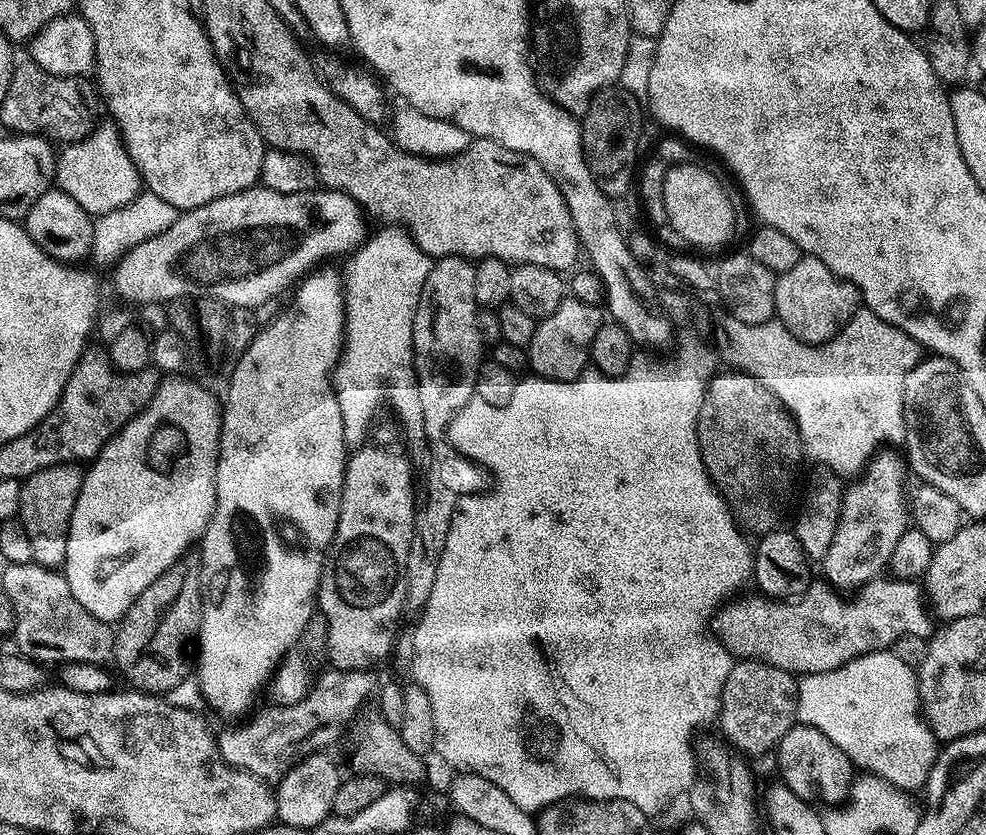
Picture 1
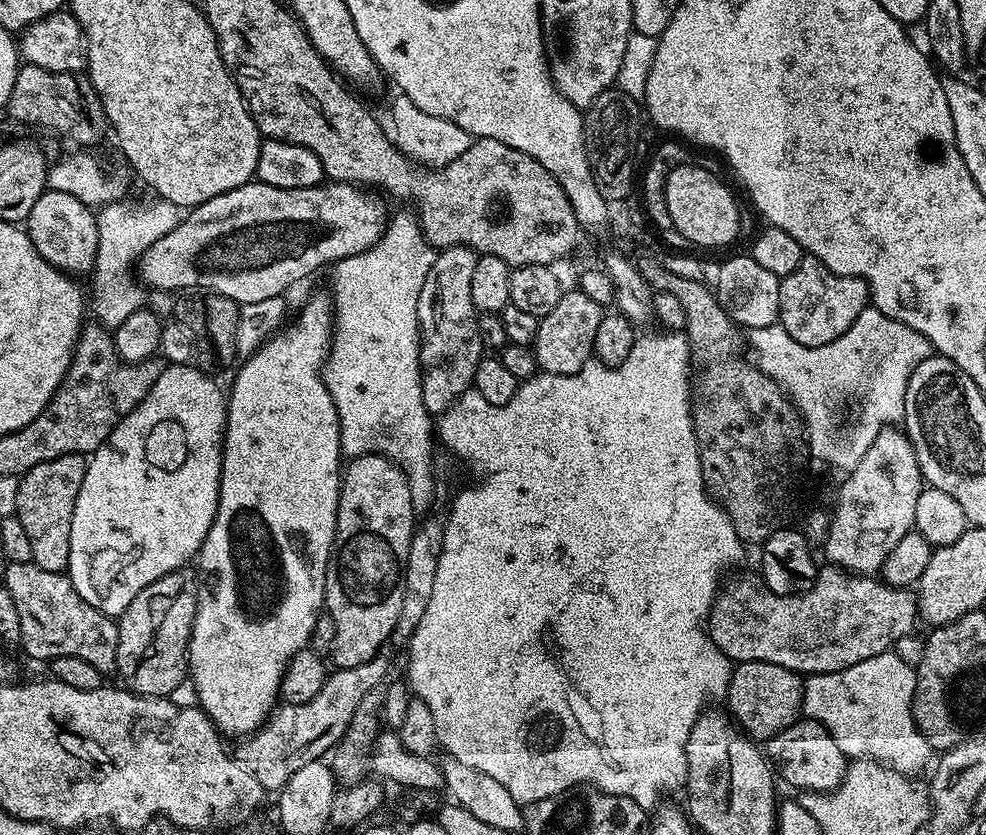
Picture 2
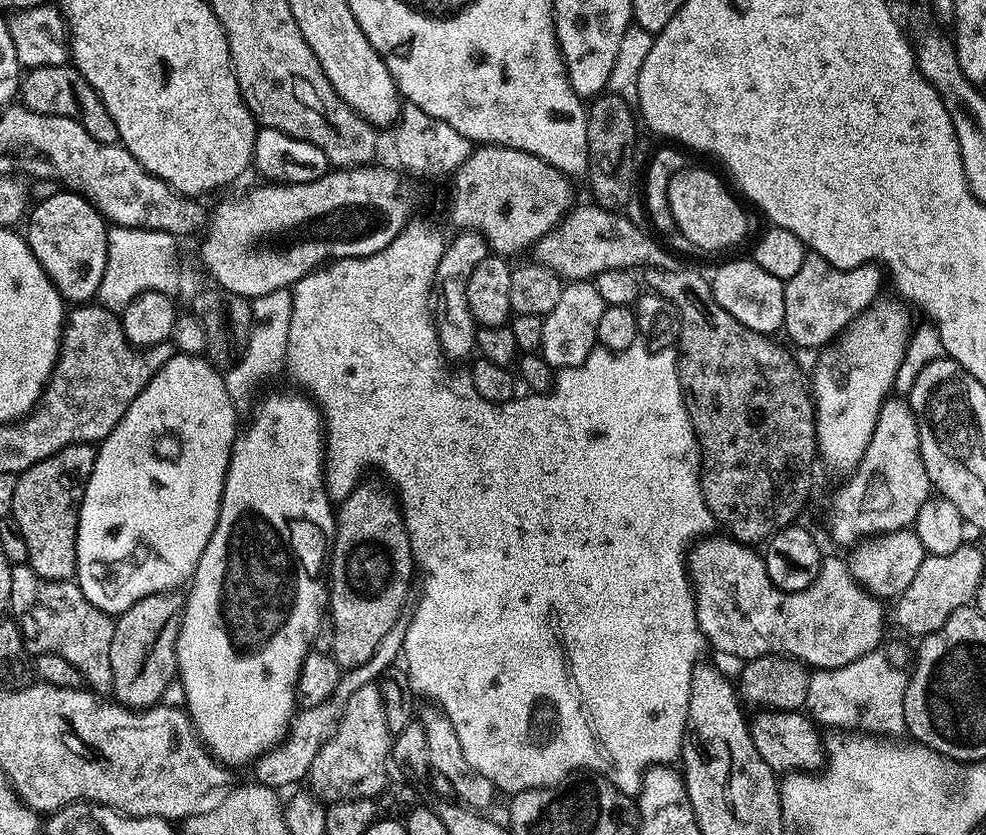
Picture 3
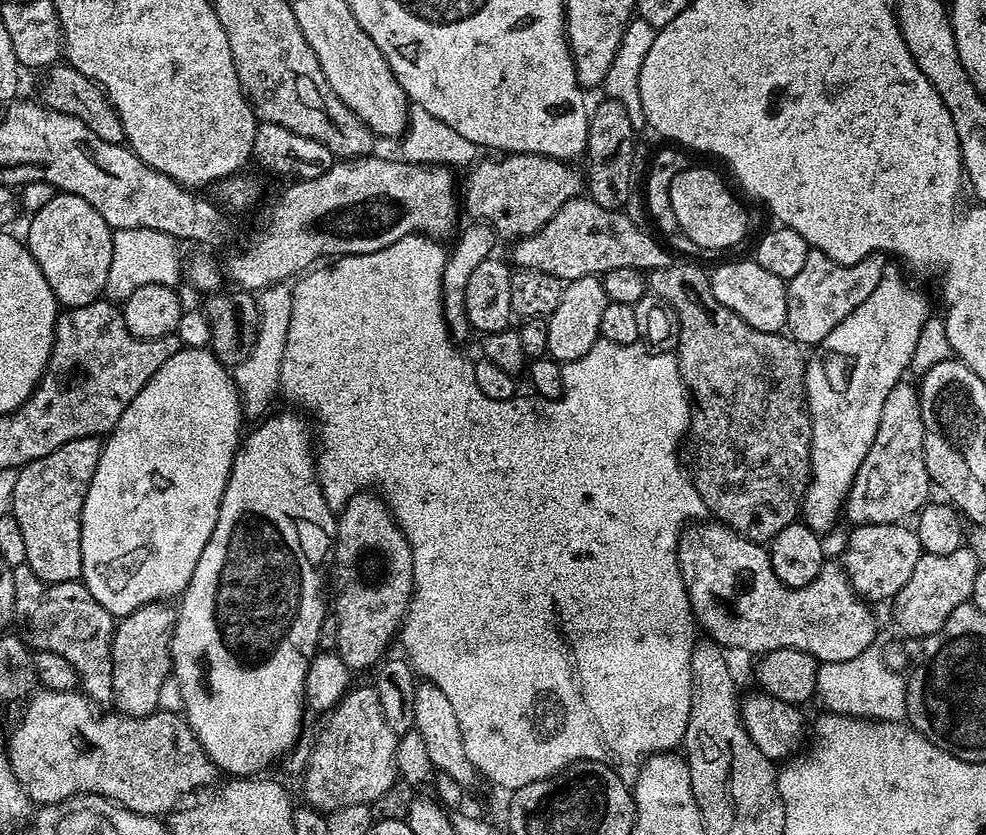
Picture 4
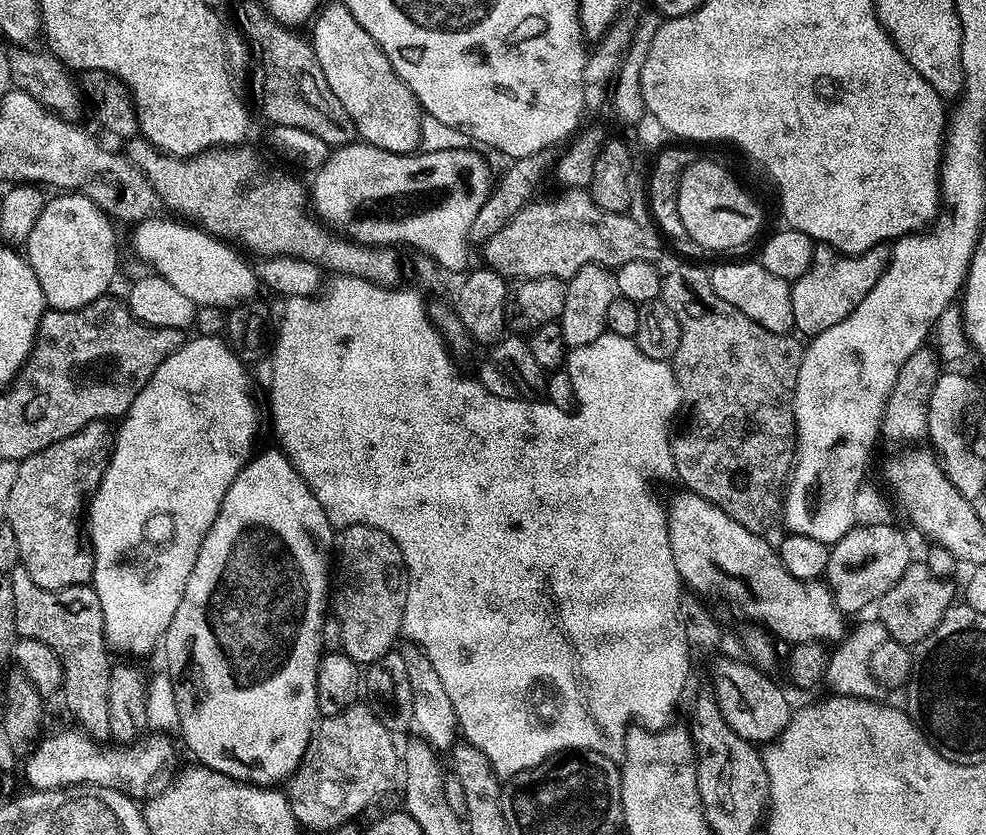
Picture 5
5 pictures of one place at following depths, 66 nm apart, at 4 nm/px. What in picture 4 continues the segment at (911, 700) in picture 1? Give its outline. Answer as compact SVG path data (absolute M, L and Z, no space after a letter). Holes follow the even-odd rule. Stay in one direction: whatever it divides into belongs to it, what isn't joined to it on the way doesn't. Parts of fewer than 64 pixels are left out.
M876 646L862 650L856 658L846 662L820 664L816 669L815 699L820 700L821 709L838 716L858 716L861 720L903 721L906 716L906 694L908 685L899 672L890 670L882 662L880 648Z

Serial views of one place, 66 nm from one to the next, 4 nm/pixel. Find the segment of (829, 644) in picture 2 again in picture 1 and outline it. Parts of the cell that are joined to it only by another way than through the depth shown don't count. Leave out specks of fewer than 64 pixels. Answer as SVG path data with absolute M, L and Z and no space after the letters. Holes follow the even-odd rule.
M877 578L864 585L862 595L854 604L844 605L831 587L809 587L802 596L790 600L773 600L755 594L744 600L732 612L732 640L730 648L737 657L765 660L793 674L829 672L865 652L888 650L903 636L931 637L934 632L933 613L926 603L926 592L917 581L899 578Z

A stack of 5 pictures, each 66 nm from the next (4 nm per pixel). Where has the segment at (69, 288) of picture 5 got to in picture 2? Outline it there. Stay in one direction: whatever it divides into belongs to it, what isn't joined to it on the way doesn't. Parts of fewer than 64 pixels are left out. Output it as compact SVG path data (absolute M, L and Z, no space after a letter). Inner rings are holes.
M45 190L34 202L26 221L26 231L30 242L46 262L50 262L62 272L80 278L83 272L91 273L98 251L97 213L84 201L74 198L74 194Z

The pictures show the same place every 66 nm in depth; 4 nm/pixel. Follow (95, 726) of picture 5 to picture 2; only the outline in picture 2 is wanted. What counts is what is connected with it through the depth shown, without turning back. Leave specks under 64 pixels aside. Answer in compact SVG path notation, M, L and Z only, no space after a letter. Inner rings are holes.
M9 563L2 575L2 586L10 590L10 598L14 598L14 606L18 606L18 644L34 659L51 662L59 656L86 658L86 662L102 674L116 672L117 621L81 598L64 572L42 570L34 563Z

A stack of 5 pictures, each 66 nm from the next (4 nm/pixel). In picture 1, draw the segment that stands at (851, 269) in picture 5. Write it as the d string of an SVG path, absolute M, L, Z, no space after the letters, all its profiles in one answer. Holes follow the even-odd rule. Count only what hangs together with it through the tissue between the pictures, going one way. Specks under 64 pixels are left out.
M807 254L801 255L791 270L776 276L775 319L804 344L825 344L833 340L861 304L860 292L849 280L835 276L818 258Z

